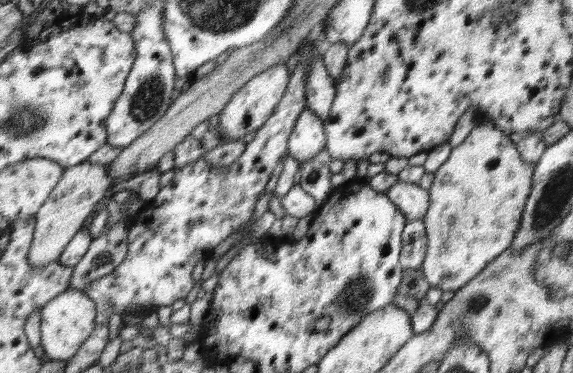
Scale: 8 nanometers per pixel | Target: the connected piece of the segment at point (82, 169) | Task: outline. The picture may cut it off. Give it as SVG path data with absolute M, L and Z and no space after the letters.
M88 160L66 170L61 183L37 214L39 224L32 252L29 254L29 260L32 261L34 268L45 267L46 264L54 263L61 258L66 247L83 227L89 224L96 211L96 204L106 196L106 192L114 184L110 179L108 165L94 164Z

